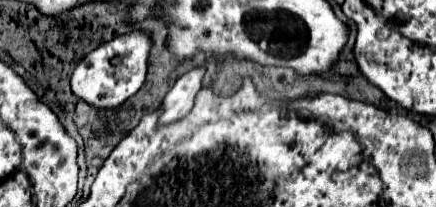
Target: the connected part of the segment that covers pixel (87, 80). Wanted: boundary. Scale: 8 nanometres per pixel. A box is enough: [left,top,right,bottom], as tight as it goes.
[71,31,151,109]

